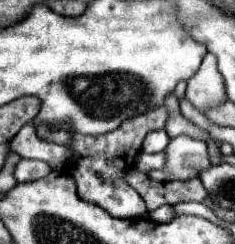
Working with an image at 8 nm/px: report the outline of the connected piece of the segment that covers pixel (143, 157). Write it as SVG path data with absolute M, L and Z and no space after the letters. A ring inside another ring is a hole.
M141 152L135 160L135 166L141 170L141 172L149 172L153 168L163 168L165 166L165 154L163 152L157 152L157 154L145 154Z

